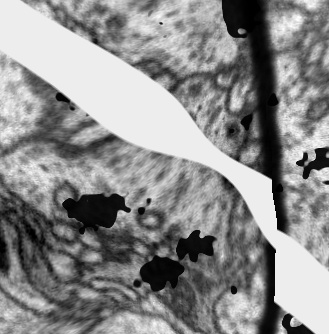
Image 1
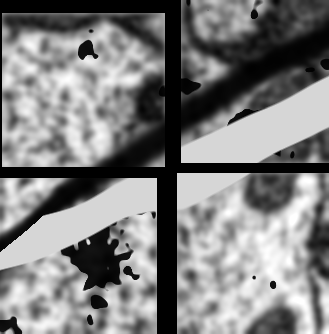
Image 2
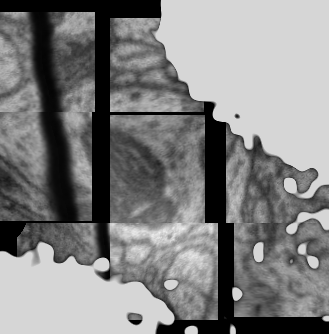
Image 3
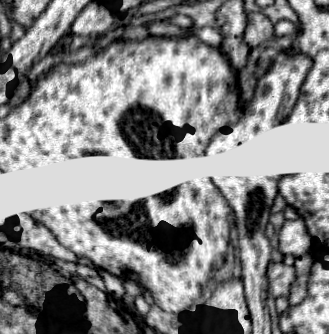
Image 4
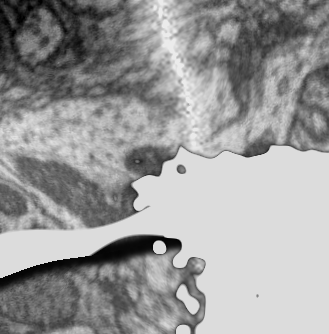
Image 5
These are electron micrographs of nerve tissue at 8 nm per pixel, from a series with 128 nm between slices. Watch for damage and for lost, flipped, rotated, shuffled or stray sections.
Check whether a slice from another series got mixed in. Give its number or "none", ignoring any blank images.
2

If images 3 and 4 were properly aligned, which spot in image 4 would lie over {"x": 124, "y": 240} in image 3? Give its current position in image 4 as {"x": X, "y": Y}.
{"x": 149, "y": 275}

